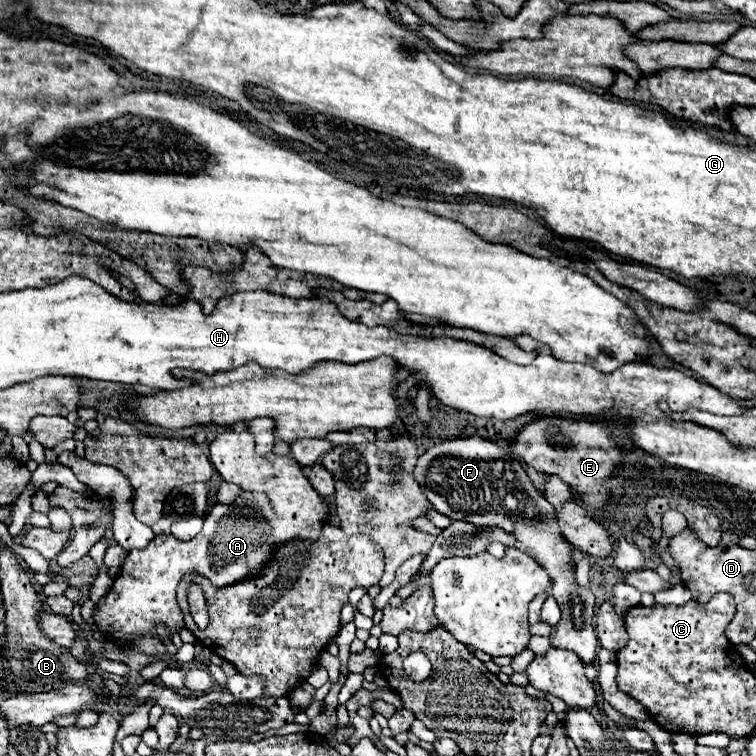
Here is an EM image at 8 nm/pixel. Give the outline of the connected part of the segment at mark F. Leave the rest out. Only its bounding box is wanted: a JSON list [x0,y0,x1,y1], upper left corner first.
[416,435,598,665]

